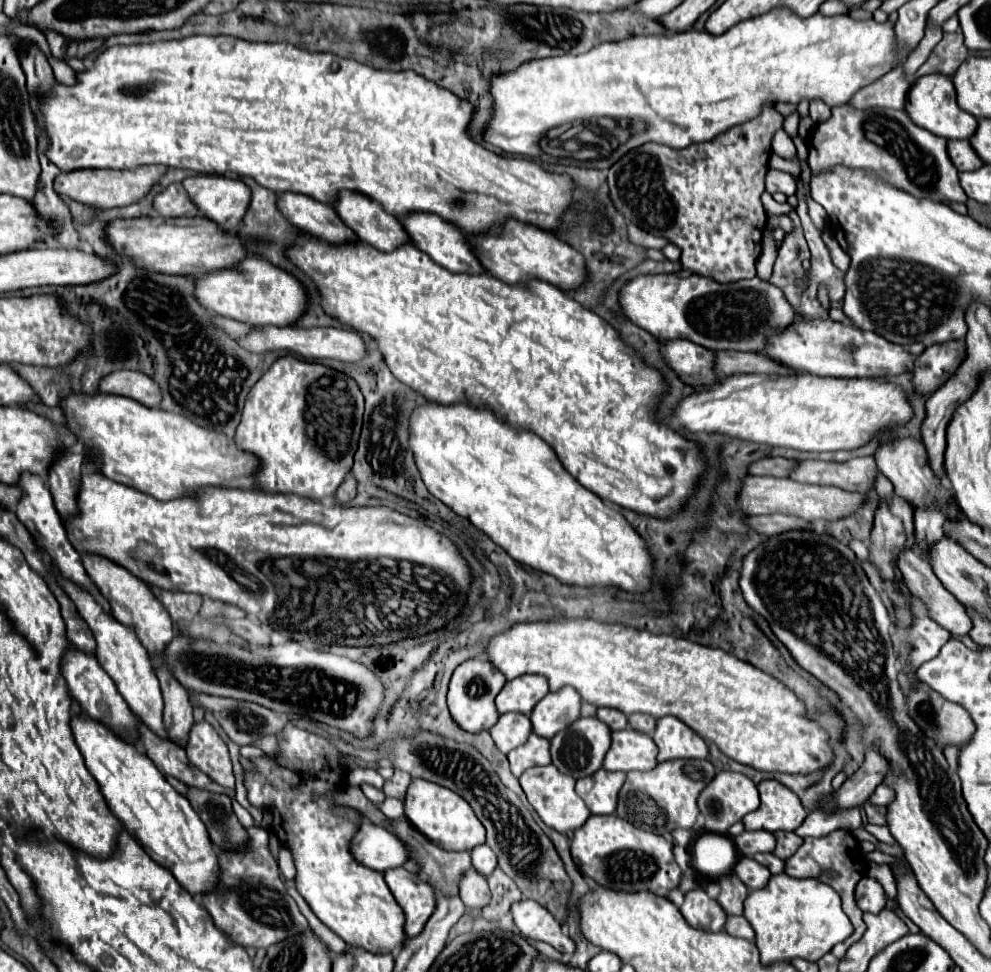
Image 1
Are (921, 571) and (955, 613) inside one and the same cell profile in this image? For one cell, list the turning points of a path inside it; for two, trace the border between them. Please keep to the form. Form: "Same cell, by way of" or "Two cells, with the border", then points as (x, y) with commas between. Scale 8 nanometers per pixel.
Same cell, by way of (936, 593)

